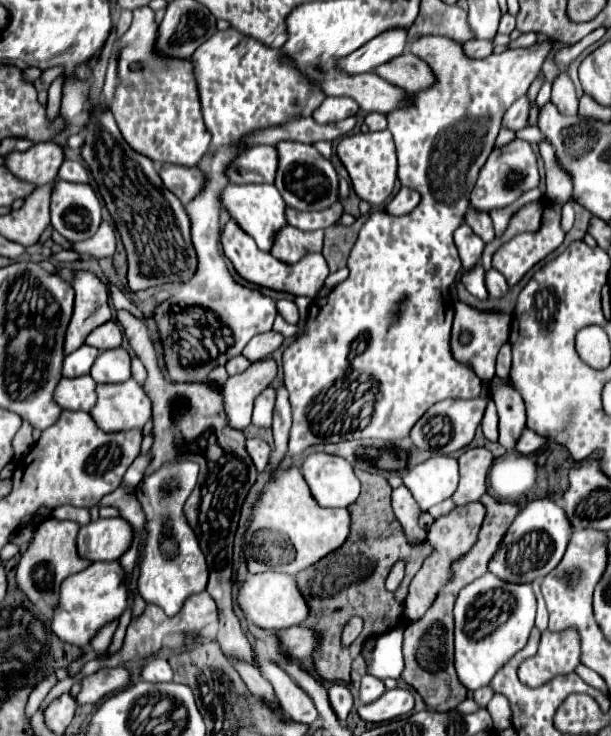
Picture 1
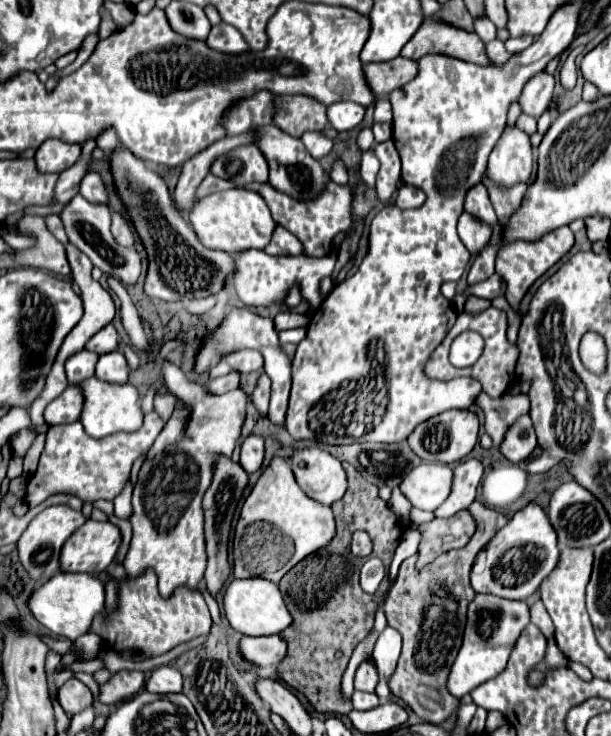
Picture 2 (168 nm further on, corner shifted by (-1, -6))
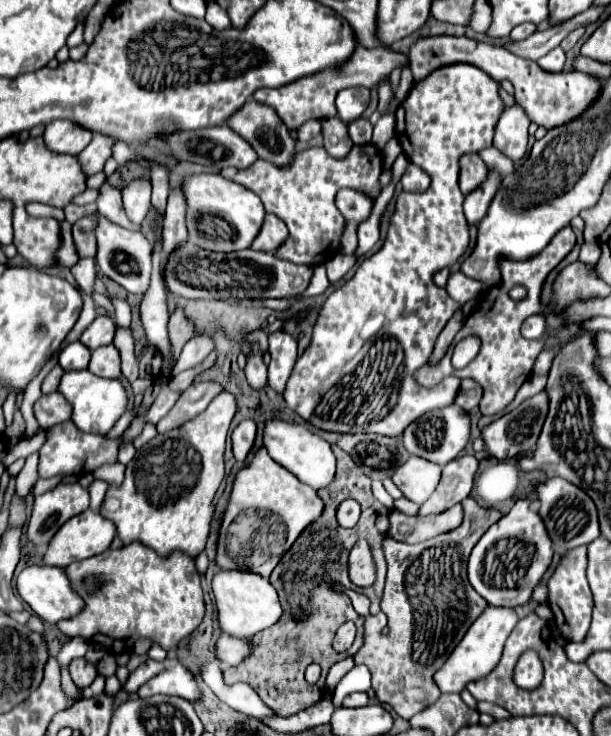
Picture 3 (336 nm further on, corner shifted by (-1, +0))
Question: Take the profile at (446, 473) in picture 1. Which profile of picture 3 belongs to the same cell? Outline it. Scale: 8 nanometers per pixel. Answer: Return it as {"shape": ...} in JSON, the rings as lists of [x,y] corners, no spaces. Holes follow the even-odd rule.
{"shape":[[[410,456],[408,462],[404,462],[392,474],[392,482],[400,488],[400,492],[408,500],[422,504],[430,498],[432,490],[436,490],[440,474],[442,474],[442,468],[438,464],[432,464],[418,456]]]}

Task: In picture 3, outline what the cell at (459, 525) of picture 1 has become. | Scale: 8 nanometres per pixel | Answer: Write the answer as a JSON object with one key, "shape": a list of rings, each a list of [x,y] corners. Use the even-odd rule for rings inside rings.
{"shape":[[[456,504],[436,516],[408,516],[398,510],[392,510],[388,516],[390,528],[388,536],[400,542],[418,544],[428,538],[434,538],[436,534],[444,534],[448,530],[454,530],[462,522],[462,506]]]}

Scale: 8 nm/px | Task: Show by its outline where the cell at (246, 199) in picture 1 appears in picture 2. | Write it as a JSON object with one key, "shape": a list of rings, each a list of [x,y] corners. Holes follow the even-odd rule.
{"shape":[[[232,188],[198,200],[194,204],[194,214],[190,212],[188,218],[190,224],[194,222],[192,228],[204,246],[214,250],[224,250],[230,254],[246,248],[266,248],[276,228],[276,222],[270,214],[266,200],[262,200],[258,192],[246,188]]]}

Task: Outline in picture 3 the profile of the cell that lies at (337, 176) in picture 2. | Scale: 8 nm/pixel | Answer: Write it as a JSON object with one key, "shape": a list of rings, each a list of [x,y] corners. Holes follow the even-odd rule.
{"shape":[[[338,116],[322,120],[322,134],[324,134],[324,148],[334,158],[344,158],[354,146],[348,134],[348,126]]]}

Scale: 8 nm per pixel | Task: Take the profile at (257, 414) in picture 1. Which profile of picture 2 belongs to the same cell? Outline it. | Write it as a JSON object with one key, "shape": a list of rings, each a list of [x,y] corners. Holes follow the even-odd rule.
{"shape":[[[266,374],[260,376],[256,390],[252,392],[252,402],[256,406],[256,410],[260,412],[260,416],[266,416],[268,412],[268,400],[270,400],[270,380]]]}

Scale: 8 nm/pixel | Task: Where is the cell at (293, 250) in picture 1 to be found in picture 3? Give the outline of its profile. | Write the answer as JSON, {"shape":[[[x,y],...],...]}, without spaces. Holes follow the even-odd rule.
{"shape":[[[266,214],[264,224],[258,232],[258,236],[252,242],[252,250],[262,250],[262,252],[274,252],[276,246],[280,246],[280,242],[284,242],[284,238],[288,236],[286,224],[274,216],[274,214]]]}

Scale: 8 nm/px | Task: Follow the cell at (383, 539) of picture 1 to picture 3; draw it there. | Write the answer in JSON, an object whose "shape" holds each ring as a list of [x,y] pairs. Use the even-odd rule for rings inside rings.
{"shape":[[[336,444],[332,446],[332,450],[338,460],[338,470],[336,470],[334,480],[318,492],[318,496],[324,500],[324,512],[314,524],[310,524],[298,536],[298,540],[282,556],[282,560],[270,574],[270,584],[276,588],[276,592],[280,596],[284,614],[274,626],[270,626],[268,630],[262,630],[260,634],[254,634],[250,638],[250,654],[238,666],[230,666],[224,670],[224,682],[228,686],[236,684],[236,682],[246,682],[260,696],[260,700],[278,716],[292,716],[308,706],[318,704],[326,692],[324,678],[328,674],[328,668],[348,656],[354,656],[360,650],[360,646],[364,644],[362,616],[358,616],[354,612],[348,596],[332,592],[328,588],[328,584],[332,580],[338,580],[338,582],[346,584],[348,588],[352,588],[360,594],[366,594],[372,602],[370,614],[380,612],[380,598],[382,598],[384,578],[386,578],[386,560],[384,560],[384,552],[382,552],[380,544],[388,534],[390,510],[372,496],[372,490],[370,490],[372,480],[360,470],[360,466],[356,466],[356,462],[348,454],[344,454],[344,450],[340,450]],[[346,498],[352,498],[362,506],[360,520],[350,530],[342,528],[336,520],[336,510],[338,510],[340,502]],[[360,538],[370,542],[370,550],[374,554],[374,562],[378,568],[376,582],[370,588],[358,588],[348,578],[348,552]],[[346,620],[352,620],[356,624],[358,632],[356,632],[356,640],[354,640],[352,648],[340,654],[340,652],[332,650],[332,638],[334,638],[336,630],[340,628],[340,624],[344,624]],[[312,662],[322,666],[322,676],[316,684],[308,684],[304,680],[304,670]]]}

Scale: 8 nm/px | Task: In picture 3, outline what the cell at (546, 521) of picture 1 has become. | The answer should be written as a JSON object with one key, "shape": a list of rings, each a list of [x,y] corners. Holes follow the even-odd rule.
{"shape":[[[518,500],[508,514],[492,524],[474,546],[468,560],[468,580],[490,606],[522,606],[552,562],[552,542],[542,518],[530,510],[530,500]]]}

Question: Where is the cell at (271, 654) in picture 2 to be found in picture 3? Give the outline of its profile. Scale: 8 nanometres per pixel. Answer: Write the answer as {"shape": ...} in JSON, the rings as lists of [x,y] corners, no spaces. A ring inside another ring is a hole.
{"shape":[[[222,634],[216,642],[216,658],[222,666],[236,666],[248,656],[248,640]]]}

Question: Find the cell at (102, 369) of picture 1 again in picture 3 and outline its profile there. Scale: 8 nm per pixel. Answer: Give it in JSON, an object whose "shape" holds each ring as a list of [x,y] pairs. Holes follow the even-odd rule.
{"shape":[[[112,344],[92,350],[92,358],[90,358],[88,370],[92,374],[96,374],[96,376],[120,378],[122,372],[120,372],[120,354],[118,354],[118,350]]]}

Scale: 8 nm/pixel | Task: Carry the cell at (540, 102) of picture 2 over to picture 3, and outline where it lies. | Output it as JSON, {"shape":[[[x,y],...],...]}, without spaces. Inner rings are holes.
{"shape":[[[556,46],[544,58],[538,60],[538,64],[548,72],[560,72],[564,68],[564,62],[566,62],[566,52],[560,46]]]}

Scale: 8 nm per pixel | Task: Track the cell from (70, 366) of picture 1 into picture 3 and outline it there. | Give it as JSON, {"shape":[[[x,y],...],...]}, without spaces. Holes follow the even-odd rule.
{"shape":[[[82,342],[68,344],[58,356],[58,364],[64,370],[84,370],[88,362],[90,362],[90,350]]]}

